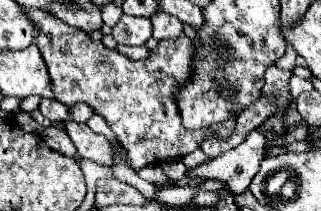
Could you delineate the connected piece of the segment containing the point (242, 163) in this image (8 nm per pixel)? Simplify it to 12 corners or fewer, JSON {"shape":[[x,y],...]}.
{"shape":[[255,130],[237,148],[185,176],[223,180],[233,194],[249,188],[265,146],[281,136]]}

